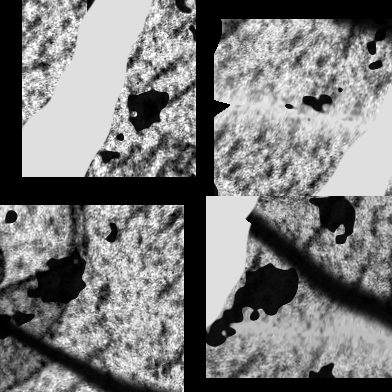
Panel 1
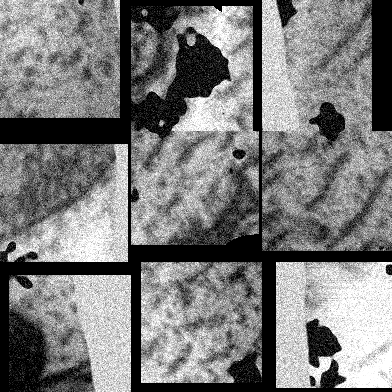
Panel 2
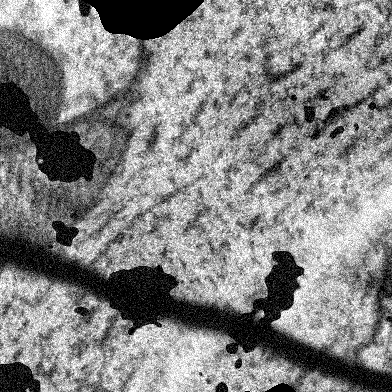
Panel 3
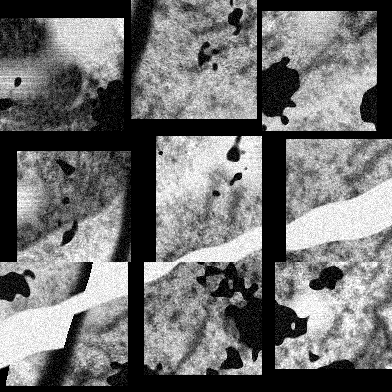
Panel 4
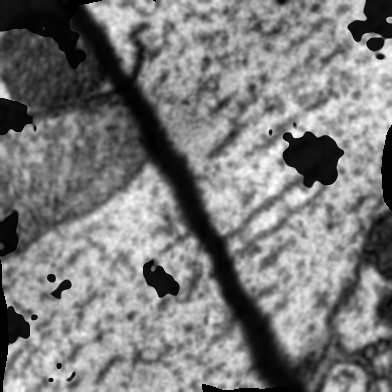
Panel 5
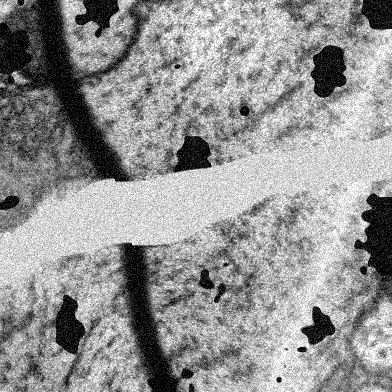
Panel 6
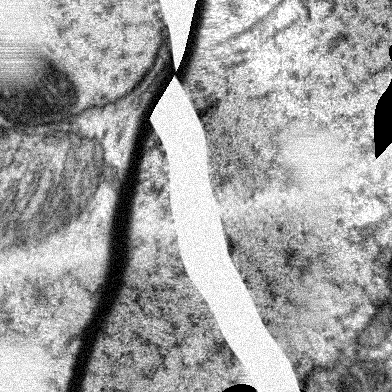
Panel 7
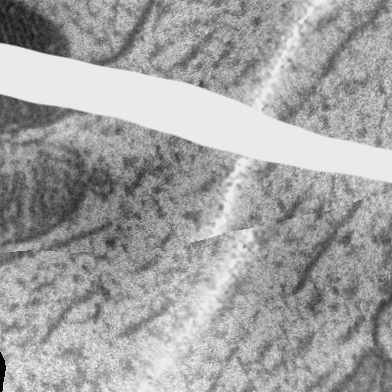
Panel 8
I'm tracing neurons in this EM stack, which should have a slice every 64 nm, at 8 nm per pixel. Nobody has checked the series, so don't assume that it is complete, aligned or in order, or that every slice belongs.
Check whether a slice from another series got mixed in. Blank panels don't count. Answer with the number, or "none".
none

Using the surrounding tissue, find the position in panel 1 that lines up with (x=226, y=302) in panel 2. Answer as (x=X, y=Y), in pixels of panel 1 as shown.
(x=141, y=65)

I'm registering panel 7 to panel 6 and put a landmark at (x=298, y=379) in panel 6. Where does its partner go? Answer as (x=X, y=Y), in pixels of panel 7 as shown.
(x=342, y=322)

